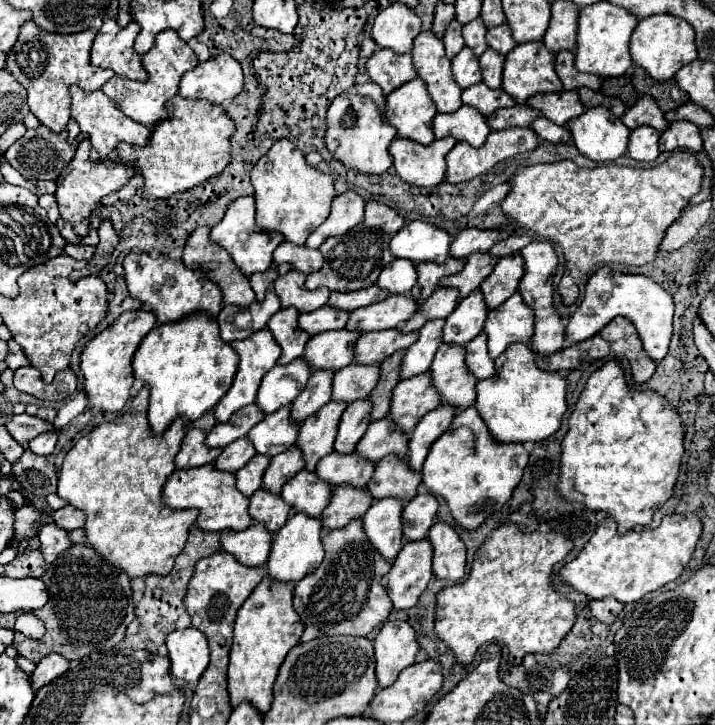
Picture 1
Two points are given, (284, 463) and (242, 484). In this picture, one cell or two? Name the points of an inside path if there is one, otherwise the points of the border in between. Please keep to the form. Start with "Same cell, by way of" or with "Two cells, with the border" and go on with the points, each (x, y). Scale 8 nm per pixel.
Two cells, with the border (261, 488), (261, 478), (263, 478), (265, 470), (268, 468), (271, 458)

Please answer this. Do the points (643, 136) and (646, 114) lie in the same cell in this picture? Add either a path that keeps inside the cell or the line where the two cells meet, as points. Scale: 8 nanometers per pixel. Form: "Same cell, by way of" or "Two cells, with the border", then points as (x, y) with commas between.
Two cells, with the border (631, 130), (637, 129), (638, 127), (644, 125), (649, 125), (650, 127), (657, 129), (661, 134)

